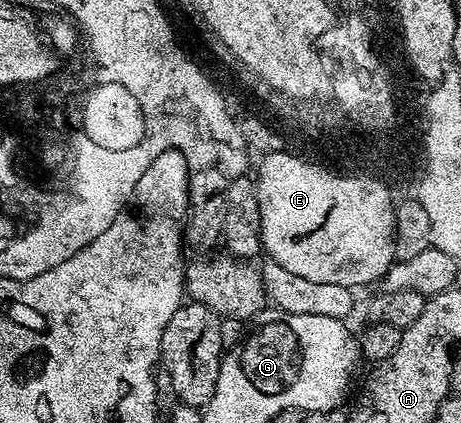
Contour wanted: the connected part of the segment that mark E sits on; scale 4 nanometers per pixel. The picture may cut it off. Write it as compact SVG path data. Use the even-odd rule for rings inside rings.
M272 154L266 155L262 164L262 182L257 186L258 206L260 207L260 232L262 232L262 247L265 256L269 260L296 275L300 279L312 279L312 283L336 283L337 285L370 285L381 282L385 277L390 266L394 264L396 258L394 255L394 215L396 212L395 202L390 202L390 193L387 182L385 181L362 181L356 178L350 178L348 181L338 181L338 177L327 175L327 173L318 173L318 169L310 169L310 165L298 165L291 157L273 157Z

